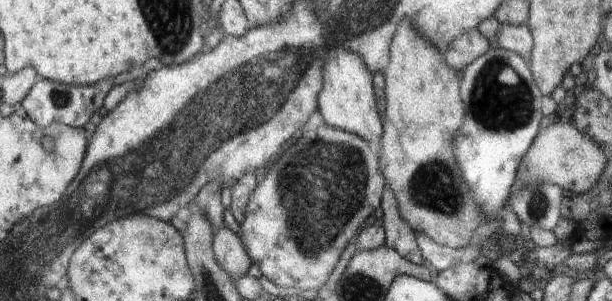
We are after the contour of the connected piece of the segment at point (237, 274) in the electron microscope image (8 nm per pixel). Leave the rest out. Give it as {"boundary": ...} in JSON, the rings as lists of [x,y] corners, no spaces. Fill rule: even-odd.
{"boundary":[[[227,228],[215,231],[212,239],[212,250],[217,263],[223,267],[223,271],[229,273],[229,277],[235,281],[247,275],[252,262],[245,251],[239,237]]]}

